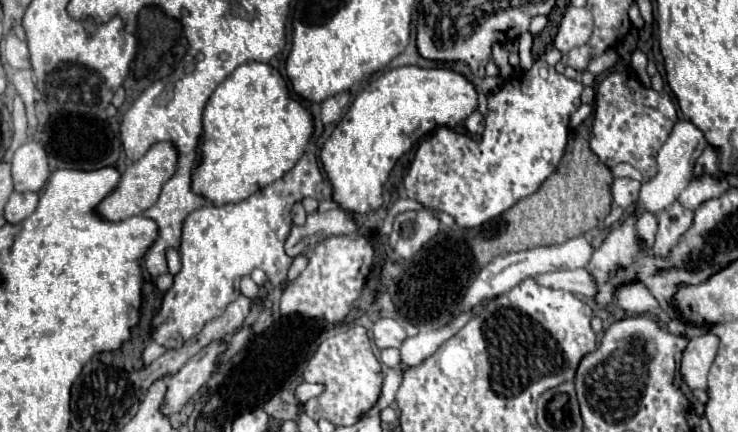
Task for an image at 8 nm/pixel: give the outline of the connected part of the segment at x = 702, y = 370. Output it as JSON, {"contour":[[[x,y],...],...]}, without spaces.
{"contour":[[[703,334],[697,338],[689,338],[687,348],[681,358],[681,378],[691,390],[707,388],[707,374],[711,362],[715,360],[719,340],[713,334]]]}

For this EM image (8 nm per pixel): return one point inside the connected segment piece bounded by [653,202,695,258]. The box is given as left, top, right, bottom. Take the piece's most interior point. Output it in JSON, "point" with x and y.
{"point":[675,221]}

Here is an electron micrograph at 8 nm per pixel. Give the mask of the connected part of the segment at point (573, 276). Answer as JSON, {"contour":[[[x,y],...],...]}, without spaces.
{"contour":[[[577,268],[577,270],[565,270],[565,272],[551,272],[551,274],[541,274],[535,278],[541,286],[551,286],[559,290],[573,292],[581,298],[595,298],[597,294],[597,280],[587,268]]]}

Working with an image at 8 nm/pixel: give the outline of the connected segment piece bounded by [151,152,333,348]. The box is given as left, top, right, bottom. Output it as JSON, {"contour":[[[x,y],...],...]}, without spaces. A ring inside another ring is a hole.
{"contour":[[[305,152],[291,172],[251,194],[247,200],[223,206],[209,202],[191,212],[183,222],[183,238],[179,248],[183,266],[175,276],[173,290],[163,296],[159,314],[153,318],[153,340],[165,348],[183,346],[187,340],[199,334],[207,322],[219,318],[225,308],[241,296],[239,282],[255,268],[261,268],[271,286],[279,288],[291,266],[291,258],[285,252],[285,240],[293,228],[293,204],[305,196],[325,200],[331,198],[331,194],[331,184],[323,178],[317,156],[313,152]],[[289,174],[297,174],[299,178],[289,180]]]}

